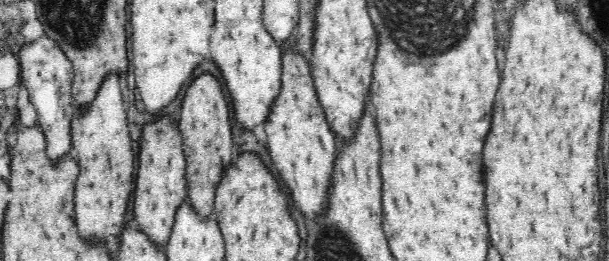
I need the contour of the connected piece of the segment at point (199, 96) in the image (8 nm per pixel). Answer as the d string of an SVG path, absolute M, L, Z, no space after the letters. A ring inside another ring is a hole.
M202 73L190 84L182 112L180 112L179 131L182 137L182 150L186 160L185 179L187 200L203 220L213 216L216 190L219 188L225 170L230 166L232 156L232 124L230 106L226 100L222 84L210 73Z

